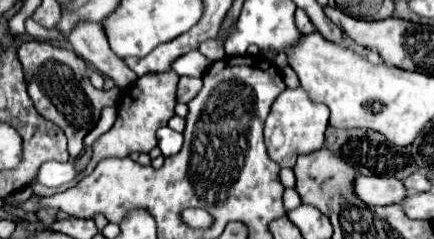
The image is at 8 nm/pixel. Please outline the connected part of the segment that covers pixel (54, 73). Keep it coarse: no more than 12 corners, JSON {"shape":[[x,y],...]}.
{"shape":[[39,40],[17,54],[37,112],[69,156],[121,90],[93,88],[85,60]]}

